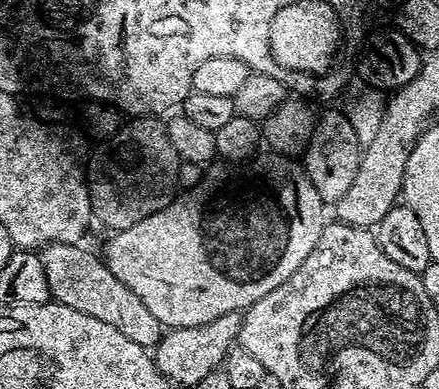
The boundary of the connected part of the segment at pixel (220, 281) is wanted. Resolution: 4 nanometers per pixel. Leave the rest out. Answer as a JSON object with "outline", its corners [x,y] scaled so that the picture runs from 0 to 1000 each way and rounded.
{"outline":[[[581,404],[569,414],[547,416],[542,424],[483,427],[478,434],[465,437],[460,465],[444,481],[424,483],[415,494],[417,504],[410,499],[405,506],[392,509],[378,532],[330,558],[330,568],[312,568],[312,578],[294,578],[294,589],[260,596],[251,607],[255,614],[244,625],[244,656],[239,653],[248,702],[257,702],[257,712],[267,712],[267,722],[276,722],[276,733],[294,733],[294,743],[303,743],[303,753],[312,753],[312,763],[321,763],[326,781],[339,792],[339,805],[349,805],[349,815],[358,815],[358,825],[367,825],[374,843],[446,841],[467,835],[476,825],[494,825],[494,815],[513,815],[513,805],[560,802],[585,774],[595,774],[595,763],[622,753],[622,743],[631,743],[636,733],[658,722],[658,712],[667,712],[667,702],[677,702],[677,692],[686,692],[695,666],[713,650],[718,632],[731,620],[736,586],[749,571],[749,553],[745,555],[736,545],[740,524],[731,496],[722,496],[722,486],[713,481],[713,465],[699,452],[697,437],[683,422],[679,429],[672,422],[679,416],[663,404],[590,406]]]}

